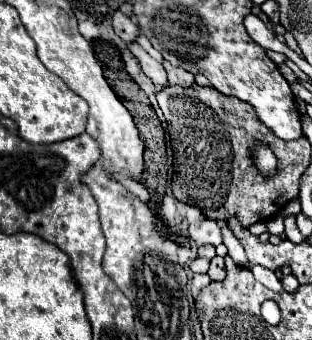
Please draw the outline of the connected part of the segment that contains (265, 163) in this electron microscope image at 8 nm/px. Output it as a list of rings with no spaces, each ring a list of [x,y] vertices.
[[[256,143],[256,147],[254,147],[254,163],[256,163],[256,165],[258,165],[258,169],[260,169],[260,171],[264,171],[264,173],[274,171],[274,169],[276,169],[276,165],[278,165],[278,161],[276,161],[274,153],[272,153],[268,147],[260,145],[260,143]]]

